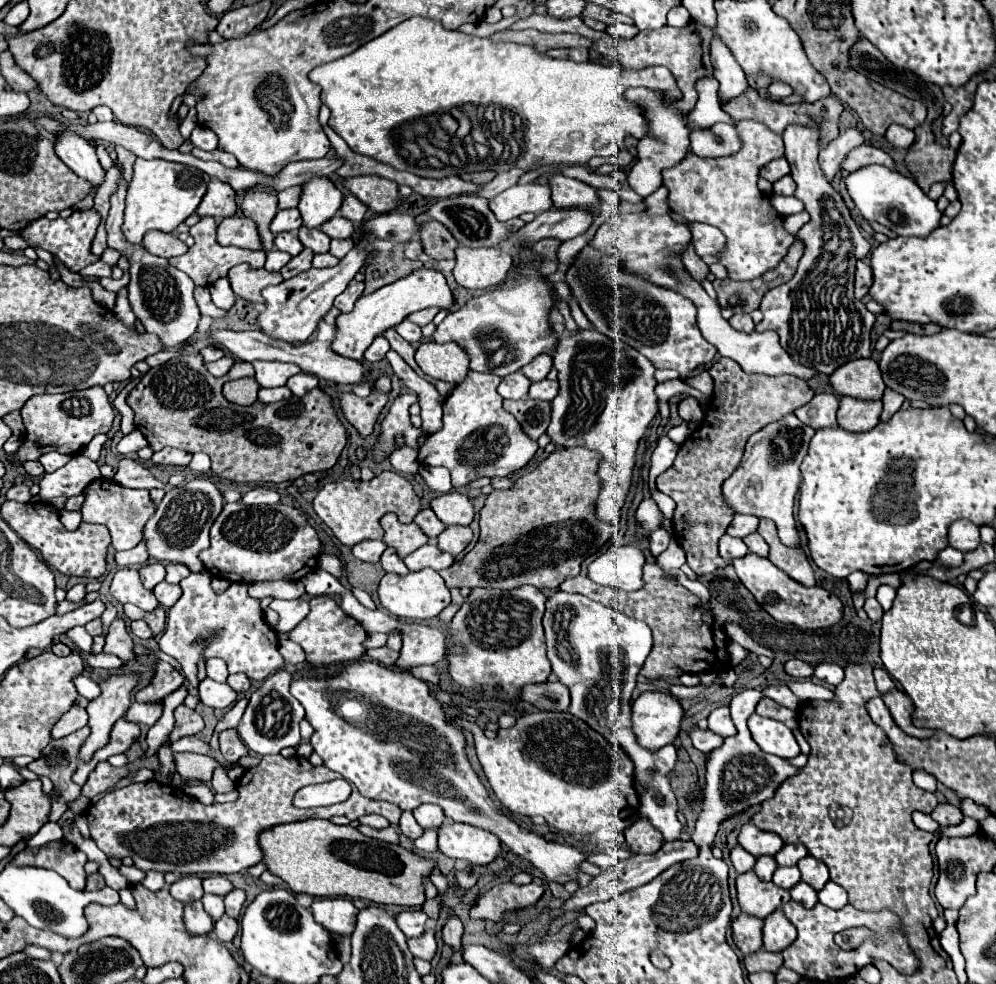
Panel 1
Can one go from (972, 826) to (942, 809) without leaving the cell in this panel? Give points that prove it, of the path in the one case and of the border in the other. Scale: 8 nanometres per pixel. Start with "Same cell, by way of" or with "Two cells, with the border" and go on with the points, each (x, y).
Two cells, with the border (942, 829), (961, 824), (961, 822), (964, 820), (964, 816)

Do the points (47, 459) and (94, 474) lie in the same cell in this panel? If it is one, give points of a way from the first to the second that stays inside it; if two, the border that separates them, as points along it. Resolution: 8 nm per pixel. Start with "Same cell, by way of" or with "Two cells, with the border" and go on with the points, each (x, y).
Two cells, with the border (45, 473), (51, 473), (59, 470), (59, 468), (63, 468), (72, 457)

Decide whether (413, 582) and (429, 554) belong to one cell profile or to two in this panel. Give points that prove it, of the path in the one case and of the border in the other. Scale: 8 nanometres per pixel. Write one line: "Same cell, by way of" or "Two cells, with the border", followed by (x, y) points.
Two cells, with the border (410, 571), (424, 570), (425, 568), (433, 568), (433, 570), (440, 571)

